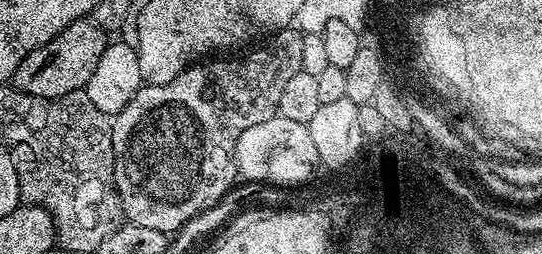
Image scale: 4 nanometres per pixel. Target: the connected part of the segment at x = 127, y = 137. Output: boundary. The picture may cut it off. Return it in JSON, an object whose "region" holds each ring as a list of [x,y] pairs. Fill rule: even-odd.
{"region":[[[281,29],[274,35],[277,36],[270,43],[261,45],[261,55],[253,55],[253,59],[245,59],[245,63],[236,63],[230,57],[198,61],[179,73],[175,81],[167,81],[167,85],[143,85],[112,120],[113,151],[117,155],[115,181],[128,222],[177,233],[201,211],[218,206],[229,186],[238,182],[237,164],[233,161],[238,137],[252,126],[263,125],[263,121],[277,115],[283,88],[295,73],[302,71],[302,32]]]}

